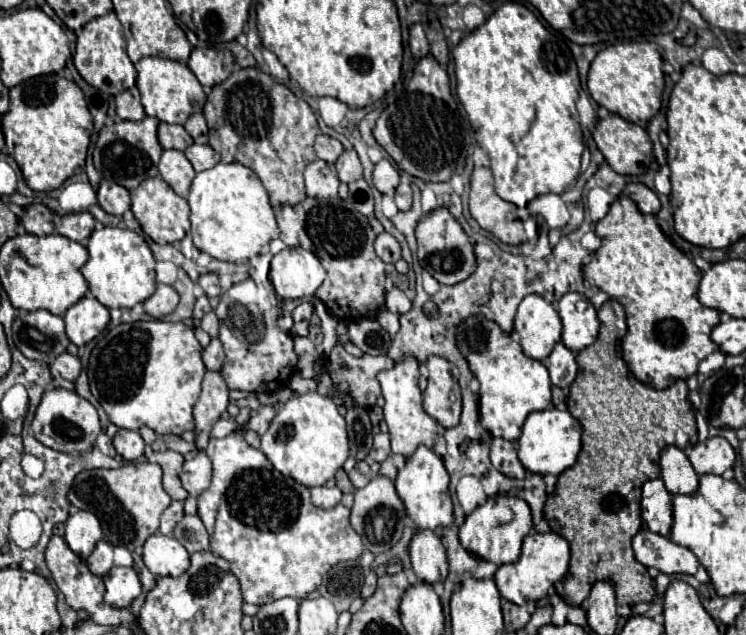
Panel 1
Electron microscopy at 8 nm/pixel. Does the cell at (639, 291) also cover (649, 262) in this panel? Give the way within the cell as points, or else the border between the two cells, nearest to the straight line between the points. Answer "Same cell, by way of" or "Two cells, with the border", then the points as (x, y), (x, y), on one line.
Same cell, by way of (651, 268)

